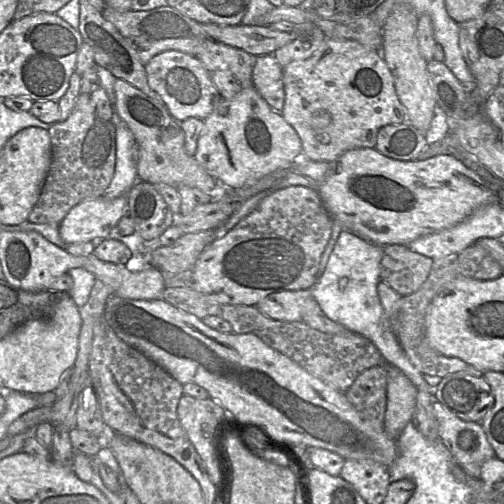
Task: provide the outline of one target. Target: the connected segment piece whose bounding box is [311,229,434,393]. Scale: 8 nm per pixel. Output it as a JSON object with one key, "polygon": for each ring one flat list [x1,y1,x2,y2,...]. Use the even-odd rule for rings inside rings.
{"polygon":[[343,229,330,254,324,272,311,288,311,294,329,319,370,340,380,351,384,362,399,369,418,391,433,393,434,389,426,383,423,375,412,365,402,350,390,329,390,323,380,303,377,285,380,282,383,247]]}

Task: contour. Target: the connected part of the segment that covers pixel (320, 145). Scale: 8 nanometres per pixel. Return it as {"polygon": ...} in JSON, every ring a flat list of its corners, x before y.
{"polygon":[[327,39,310,58,290,63,283,68,283,87,285,92,285,100,280,114,298,134,301,141,303,156,312,161,334,163,346,151,356,148,375,148,377,133,382,126,391,124,398,125,401,123,410,124,405,108,400,103,396,94,393,75,383,59,381,52,371,50,370,48,354,40]]}

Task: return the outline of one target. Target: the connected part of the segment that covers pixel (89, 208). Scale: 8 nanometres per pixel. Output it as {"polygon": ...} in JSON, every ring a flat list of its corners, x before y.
{"polygon":[[128,193,115,199,101,197,82,201,59,225,66,245,108,239,124,214,129,213]]}

